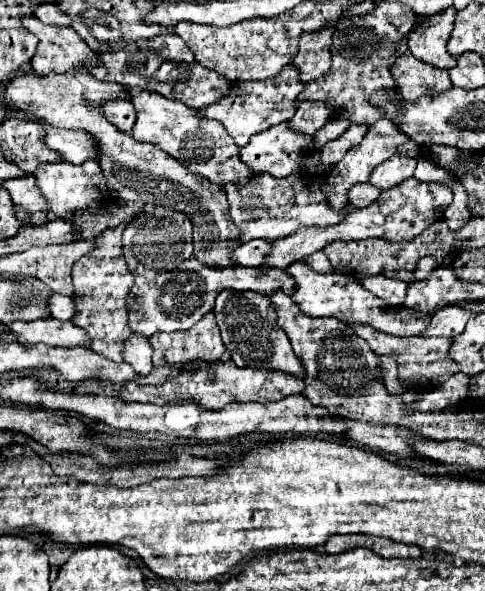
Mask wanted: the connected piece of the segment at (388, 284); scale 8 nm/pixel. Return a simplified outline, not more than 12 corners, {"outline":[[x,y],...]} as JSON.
{"outline":[[367,278],[363,286],[387,300],[401,306],[409,284],[391,278]]}

